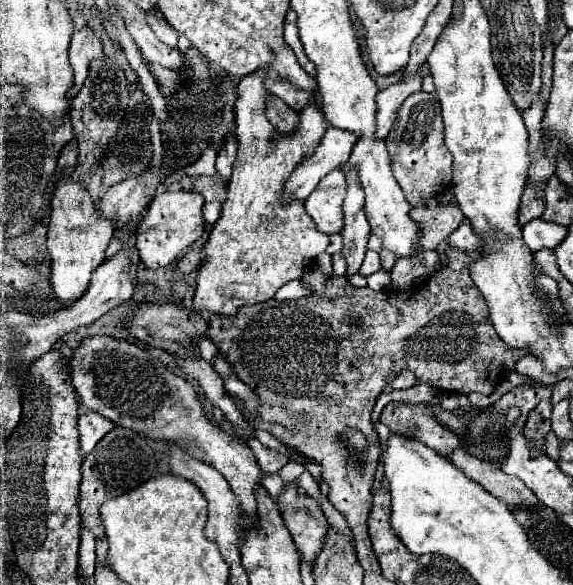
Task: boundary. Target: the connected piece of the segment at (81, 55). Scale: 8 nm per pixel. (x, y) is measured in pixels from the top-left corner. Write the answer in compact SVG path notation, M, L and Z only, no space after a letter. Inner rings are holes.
M85 25L83 29L73 33L71 47L69 47L69 57L71 57L71 67L75 71L75 85L69 91L69 97L73 97L83 87L83 81L89 73L89 61L95 59L95 57L101 57L101 55L103 55L101 41L95 37L91 27Z

